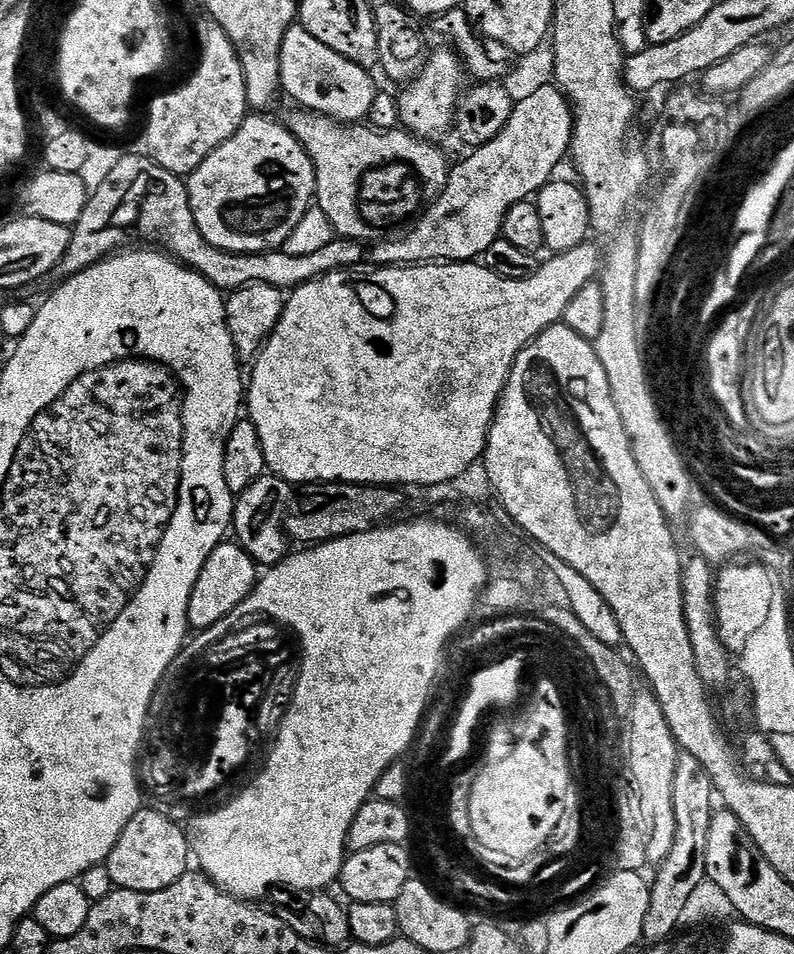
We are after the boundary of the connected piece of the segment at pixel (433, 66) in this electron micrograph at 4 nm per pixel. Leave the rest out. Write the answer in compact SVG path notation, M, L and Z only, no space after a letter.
M455 51L436 52L423 61L422 67L414 79L403 85L399 93L399 123L407 131L424 140L439 141L439 136L451 133L456 119L456 105L460 103L462 87L460 83L466 80L466 73Z

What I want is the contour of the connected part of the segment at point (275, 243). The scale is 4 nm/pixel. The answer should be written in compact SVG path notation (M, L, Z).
M268 114L248 115L242 122L242 126L238 126L236 133L226 142L222 142L222 146L218 146L218 150L210 153L198 166L198 170L194 170L192 175L187 177L186 183L188 208L194 214L194 222L198 226L198 230L202 230L202 238L206 238L206 242L227 252L271 252L283 249L286 238L290 238L290 234L294 234L294 226L298 226L298 222L302 222L302 214L306 214L308 209L313 207L316 198L316 175L310 154L306 154L302 142L298 142L298 138L294 138L292 131L283 122L279 119L271 120Z

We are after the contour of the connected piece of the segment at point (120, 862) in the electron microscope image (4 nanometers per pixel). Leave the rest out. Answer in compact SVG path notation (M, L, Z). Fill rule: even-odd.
M144 806L138 814L134 814L134 818L130 818L130 822L126 822L122 838L118 838L106 863L116 888L153 892L178 882L178 878L189 871L188 860L190 861L190 849L185 829L170 822L168 816L156 813L151 806Z

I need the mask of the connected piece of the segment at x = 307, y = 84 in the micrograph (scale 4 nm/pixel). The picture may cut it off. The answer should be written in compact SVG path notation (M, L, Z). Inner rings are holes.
M294 26L282 42L280 55L280 82L285 93L293 96L299 107L341 122L360 122L368 115L378 93L372 81L373 73L360 64L342 58L330 46L322 46L314 34Z

